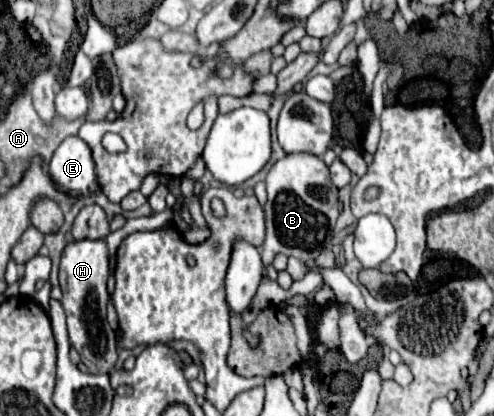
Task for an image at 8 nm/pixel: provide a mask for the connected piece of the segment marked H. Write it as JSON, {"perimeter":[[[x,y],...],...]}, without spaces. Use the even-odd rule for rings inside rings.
{"perimeter":[[[80,240],[64,248],[60,262],[60,288],[62,288],[62,306],[68,318],[68,336],[70,344],[80,354],[82,364],[90,374],[108,374],[118,360],[114,330],[106,320],[106,302],[108,302],[108,248],[104,240]]]}

